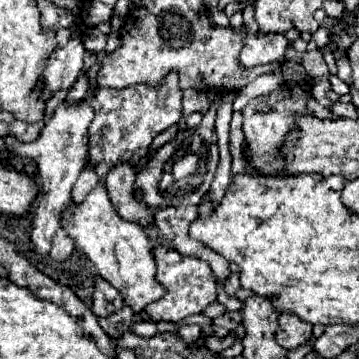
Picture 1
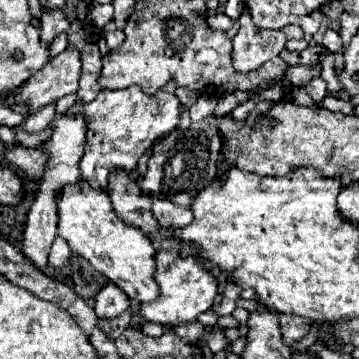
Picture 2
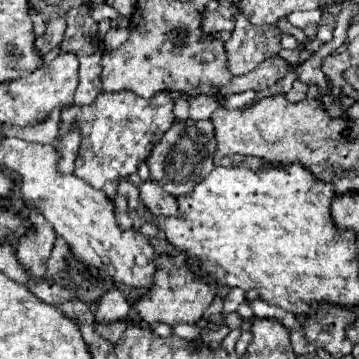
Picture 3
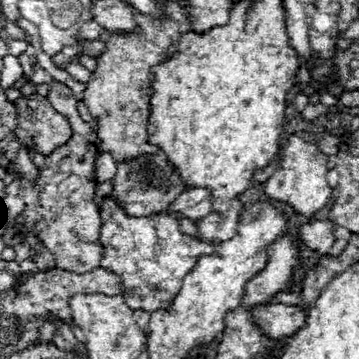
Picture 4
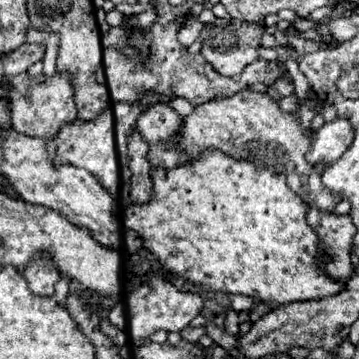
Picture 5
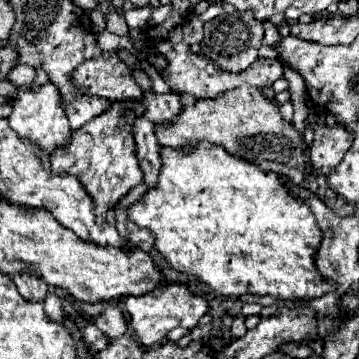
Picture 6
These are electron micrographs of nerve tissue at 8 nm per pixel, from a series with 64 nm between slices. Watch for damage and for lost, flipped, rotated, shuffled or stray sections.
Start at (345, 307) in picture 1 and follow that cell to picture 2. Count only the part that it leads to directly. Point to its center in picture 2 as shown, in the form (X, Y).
(282, 235)

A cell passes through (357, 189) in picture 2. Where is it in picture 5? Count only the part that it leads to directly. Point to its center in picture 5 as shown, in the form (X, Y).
(336, 233)

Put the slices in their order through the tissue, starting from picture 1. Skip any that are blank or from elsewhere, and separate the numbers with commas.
1, 2, 3, 4, 5, 6

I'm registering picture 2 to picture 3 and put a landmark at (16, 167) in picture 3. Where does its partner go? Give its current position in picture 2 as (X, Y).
(16, 167)

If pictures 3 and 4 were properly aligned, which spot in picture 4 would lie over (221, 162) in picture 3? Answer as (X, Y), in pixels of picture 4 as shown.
(158, 140)

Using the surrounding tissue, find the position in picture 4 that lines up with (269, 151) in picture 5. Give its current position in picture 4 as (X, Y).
(142, 86)

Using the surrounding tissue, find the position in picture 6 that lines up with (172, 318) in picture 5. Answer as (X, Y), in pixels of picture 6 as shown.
(183, 316)

